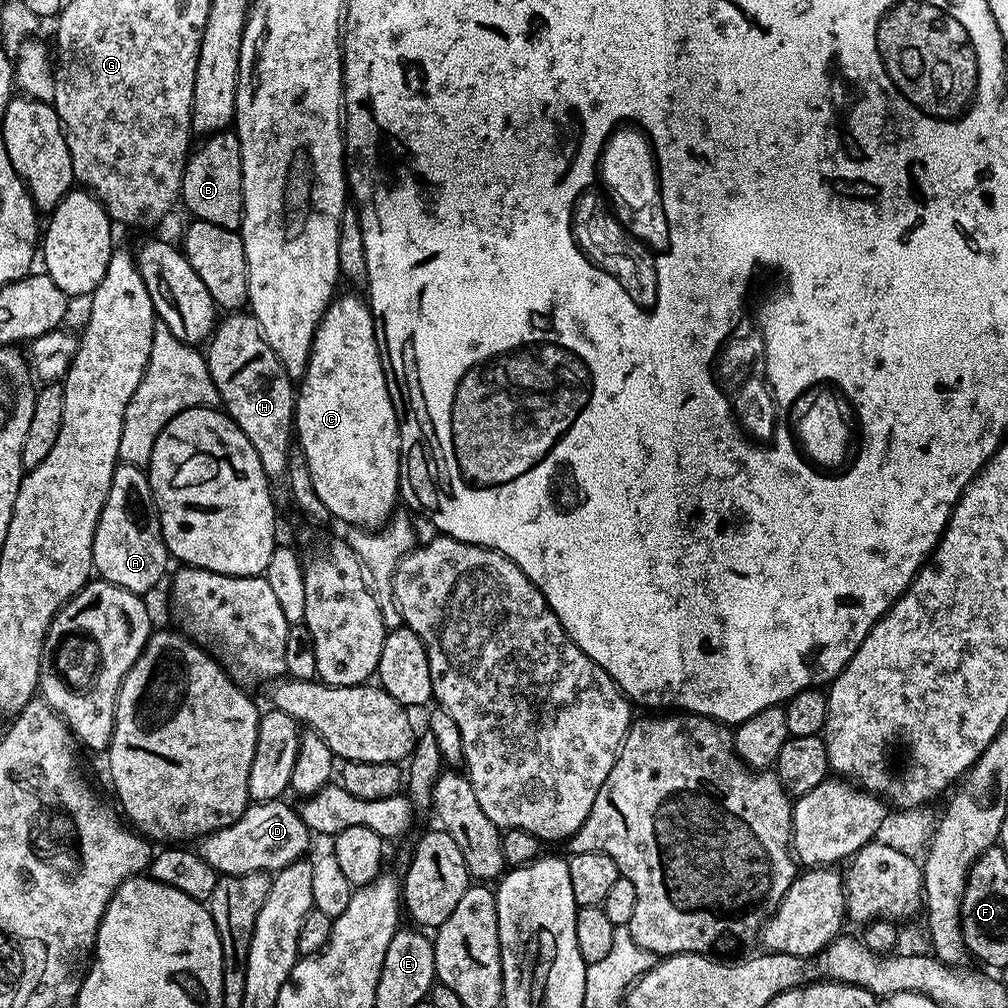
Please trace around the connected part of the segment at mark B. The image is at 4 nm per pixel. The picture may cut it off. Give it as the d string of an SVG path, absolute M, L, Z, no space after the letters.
M225 130L214 132L211 136L201 139L200 145L195 145L194 151L188 157L188 164L184 167L184 177L180 194L182 204L193 213L195 219L214 222L214 226L222 226L233 230L239 229L244 221L244 187L242 186L242 154L240 153L240 139L235 131Z

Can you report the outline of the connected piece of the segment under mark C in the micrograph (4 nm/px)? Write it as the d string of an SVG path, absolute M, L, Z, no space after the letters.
M356 296L333 299L320 320L310 350L310 362L295 393L294 436L299 451L306 454L318 498L322 498L329 517L337 516L348 526L365 530L375 530L392 519L398 508L396 500L400 496L402 471L400 420L380 361L376 330L372 310L361 297L360 300Z

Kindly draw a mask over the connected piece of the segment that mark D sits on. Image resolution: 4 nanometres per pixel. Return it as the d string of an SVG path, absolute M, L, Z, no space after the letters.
M283 799L249 803L234 823L199 841L200 857L215 872L226 876L245 876L255 872L275 874L296 860L305 859L309 855L308 827L302 822L299 811L284 803Z

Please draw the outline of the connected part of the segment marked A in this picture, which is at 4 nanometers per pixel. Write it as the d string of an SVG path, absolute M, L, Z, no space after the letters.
M117 463L110 494L94 530L92 567L95 575L119 588L145 594L163 578L168 564L168 547L160 529L160 515L147 471L139 464Z

